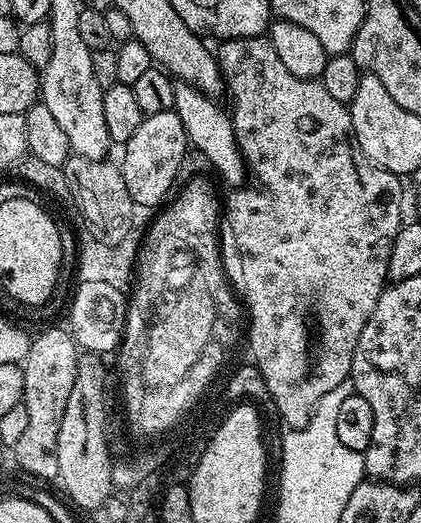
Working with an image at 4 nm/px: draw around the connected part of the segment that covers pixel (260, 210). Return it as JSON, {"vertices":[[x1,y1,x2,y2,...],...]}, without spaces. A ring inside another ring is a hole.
{"vertices":[[259,36,256,38,228,38,221,43,222,47,217,47,216,57,218,59,218,67,222,73,222,84,225,93,230,93,230,98,234,101,234,107,229,107,228,113,232,121,234,122,234,131,236,132,236,140,238,141,238,147,242,150,242,157,246,160,247,171,251,175,254,174,258,177,258,182,262,187,259,190,253,190,250,184,243,185,241,188,234,188,229,191,230,195,224,198,224,230,230,233,230,242,234,245,234,250,238,253,238,282,236,281,237,289,240,291,240,298,243,303,247,306,250,305,250,312,248,308,248,328,250,324,250,354,252,357,253,365,257,366,260,376,264,376,264,384,268,384,268,392,270,393,270,402,272,406,278,409,278,414,287,422,287,427,297,428,300,426,306,426,308,420,314,415,314,411,319,409,322,397,325,394,334,393,336,384,347,381,350,377,350,365,352,364,352,356,354,355,354,349,356,344,360,340,360,332,364,332,364,324,368,324,368,320,372,316,372,312,376,308,376,300,380,300,384,287,388,282,388,264,390,263,390,257,392,256,392,248,394,247,394,241,399,232,402,231,404,225,404,217,402,218,402,182,403,179,399,175,388,172,384,168,377,166,375,162,370,162,368,156,364,156,364,152,359,148,358,141,356,140,356,132,352,128,352,116,348,109,347,103,336,100,333,96,327,92,324,88,324,84,321,80,315,80,312,78,301,78,300,76,292,76,292,72,288,72,288,68,284,68,284,63,280,60,280,56,276,56,276,48,272,48,269,37]]}

